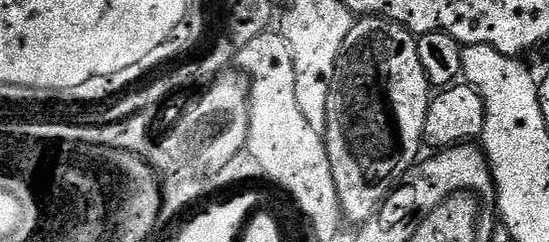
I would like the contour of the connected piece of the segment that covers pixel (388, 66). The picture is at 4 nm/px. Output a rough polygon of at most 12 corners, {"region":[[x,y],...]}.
{"region":[[361,16],[323,131],[346,223],[364,224],[423,150],[417,35]]}

